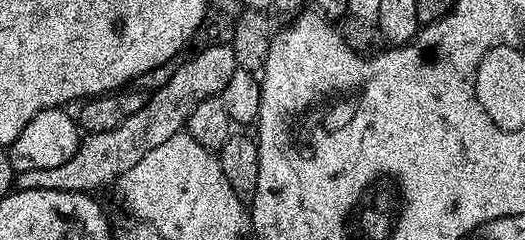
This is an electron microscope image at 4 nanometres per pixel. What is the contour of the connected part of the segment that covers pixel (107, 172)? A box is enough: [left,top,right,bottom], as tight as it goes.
[16,44,238,193]

